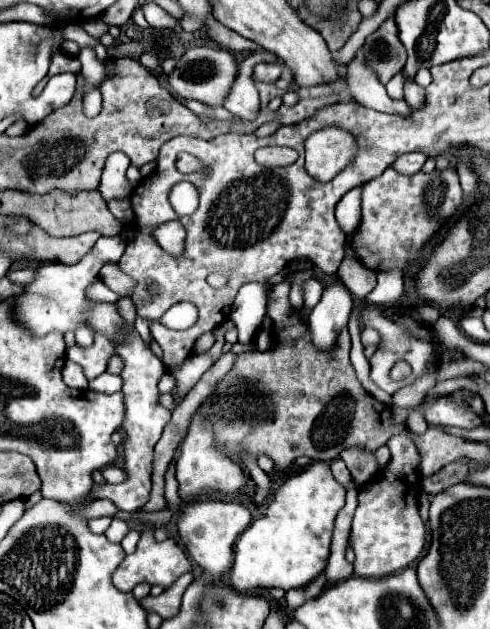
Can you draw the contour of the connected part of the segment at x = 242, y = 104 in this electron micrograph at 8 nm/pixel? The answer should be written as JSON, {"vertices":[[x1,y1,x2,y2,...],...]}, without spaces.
{"vertices":[[262,50,257,53,252,53,248,59,244,59,238,67,238,77,232,85,230,95,224,101,224,107,238,119,244,121,252,121,256,119,258,111,260,111,260,99,258,99,258,89,254,87,252,81,252,67,260,62,276,62,277,57,266,51]]}

